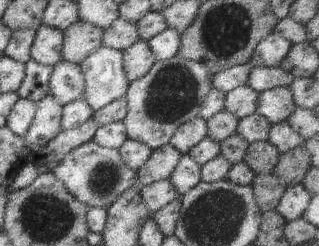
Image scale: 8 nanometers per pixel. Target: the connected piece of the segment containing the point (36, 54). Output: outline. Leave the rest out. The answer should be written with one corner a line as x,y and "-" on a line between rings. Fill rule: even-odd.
40,25
31,48
31,60
44,66
56,66
62,60
62,31

